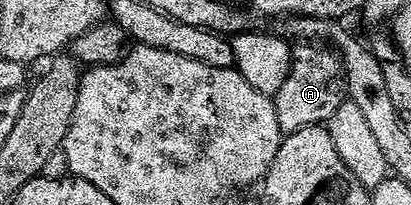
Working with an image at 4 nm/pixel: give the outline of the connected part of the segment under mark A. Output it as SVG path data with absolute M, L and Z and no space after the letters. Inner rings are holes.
M299 44L292 49L289 80L285 80L281 92L273 98L284 135L295 134L310 126L323 126L331 121L333 112L348 101L347 74L343 71L342 59L330 49L322 50L319 46L322 45Z

